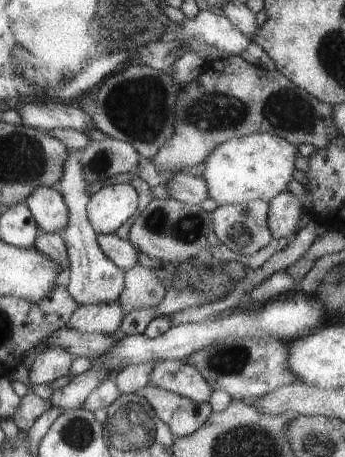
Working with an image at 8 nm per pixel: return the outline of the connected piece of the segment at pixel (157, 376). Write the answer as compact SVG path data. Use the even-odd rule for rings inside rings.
M155 360L149 384L196 402L208 402L214 389L205 377L181 360Z

